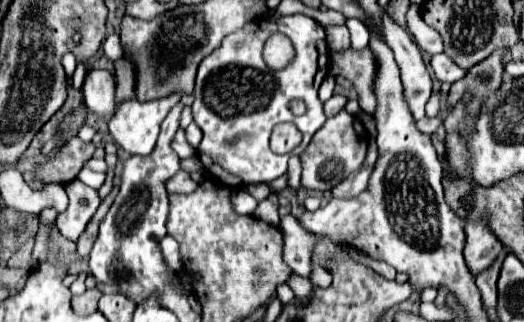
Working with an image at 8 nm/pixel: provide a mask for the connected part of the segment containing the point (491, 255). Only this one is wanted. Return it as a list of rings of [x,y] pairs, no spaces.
[[[479,216],[477,220],[467,219],[465,234],[465,262],[471,272],[477,274],[491,266],[491,262],[501,252],[503,244],[499,242],[499,238],[495,238],[495,234],[491,234],[491,228],[487,228],[487,216]]]

